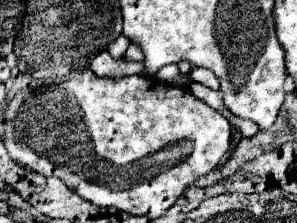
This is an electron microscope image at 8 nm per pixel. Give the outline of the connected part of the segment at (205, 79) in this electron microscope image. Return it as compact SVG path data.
M192 68L190 78L192 78L194 82L200 82L200 84L212 88L212 90L218 90L218 80L216 80L216 76L214 76L210 70L206 70L206 68Z

